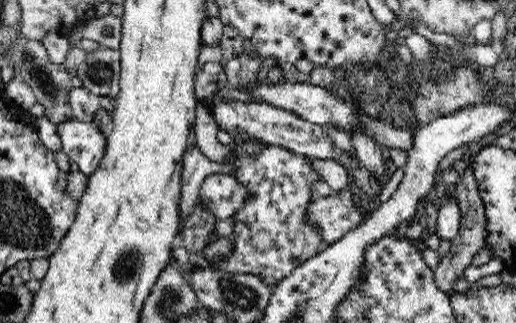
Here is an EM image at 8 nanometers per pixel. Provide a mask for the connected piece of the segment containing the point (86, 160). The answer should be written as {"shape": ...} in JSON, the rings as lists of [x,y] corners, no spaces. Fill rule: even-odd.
{"shape":[[[73,118],[56,125],[57,135],[70,160],[77,162],[78,170],[89,176],[99,165],[106,151],[107,138],[91,122]]]}

